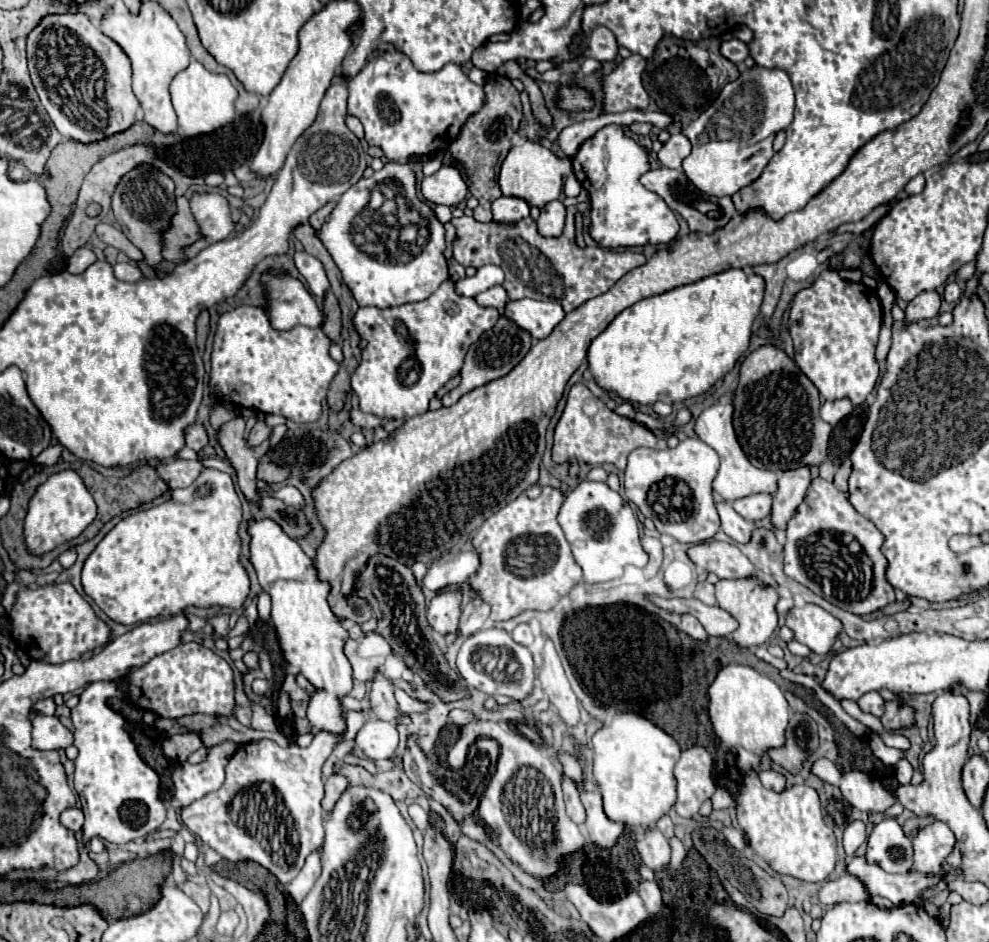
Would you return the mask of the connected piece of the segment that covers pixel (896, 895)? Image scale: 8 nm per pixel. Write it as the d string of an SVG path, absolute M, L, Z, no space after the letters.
M856 855L848 861L848 873L856 875L870 895L882 895L894 905L916 903L928 889L934 889L938 881L946 879L940 873L892 875L878 865L870 865L864 855Z

